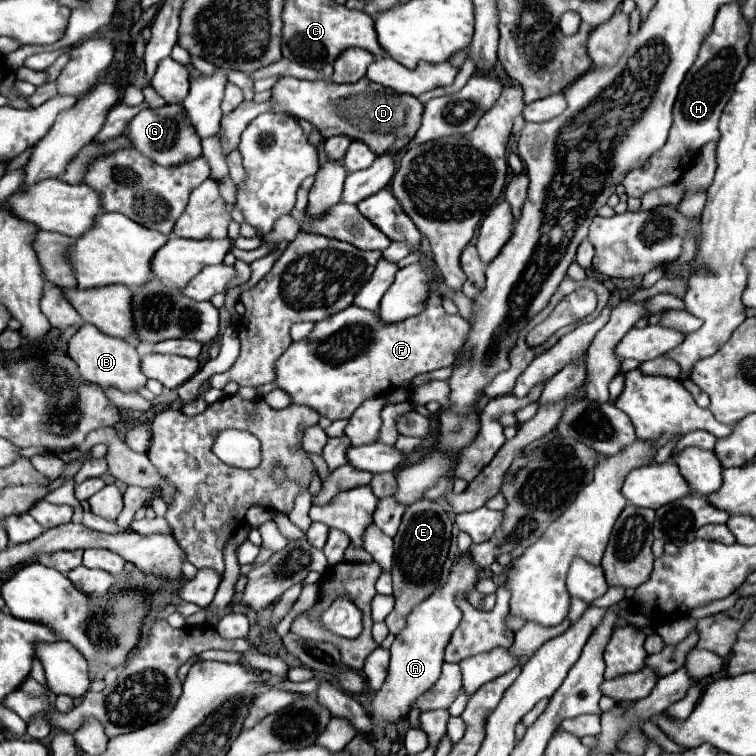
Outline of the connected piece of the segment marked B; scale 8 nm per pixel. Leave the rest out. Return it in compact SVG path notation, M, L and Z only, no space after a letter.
M83 324L73 338L69 340L69 356L77 362L79 372L83 374L83 378L87 382L99 384L101 388L109 388L115 386L123 392L137 392L139 388L145 386L147 378L141 372L141 358L135 350L135 344L121 340L121 338L113 338L103 334L99 328L95 328L93 324Z

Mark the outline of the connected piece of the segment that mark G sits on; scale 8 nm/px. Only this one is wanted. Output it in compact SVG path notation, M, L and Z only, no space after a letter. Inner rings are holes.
M167 104L161 108L145 108L131 122L125 132L131 144L141 150L141 154L149 156L153 162L161 166L177 166L187 160L195 160L201 156L201 138L195 128L189 124L185 110L179 104Z

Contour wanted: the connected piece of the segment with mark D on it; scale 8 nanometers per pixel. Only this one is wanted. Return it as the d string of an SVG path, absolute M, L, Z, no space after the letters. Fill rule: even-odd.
M281 78L273 86L273 112L285 112L295 118L305 118L311 122L325 138L329 136L347 136L351 140L361 140L381 156L381 152L399 152L415 136L423 104L409 94L393 92L379 84L373 84L369 78L361 78L355 84L335 84L327 80L299 80L299 78Z

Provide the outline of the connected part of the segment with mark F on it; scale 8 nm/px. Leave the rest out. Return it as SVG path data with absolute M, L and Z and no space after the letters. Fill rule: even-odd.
M431 294L425 302L425 310L413 318L407 318L397 324L381 326L377 322L377 312L367 312L357 306L349 306L337 316L331 316L329 320L321 320L315 324L313 334L309 334L305 340L293 342L287 352L277 360L277 386L291 394L293 404L305 404L315 408L321 416L327 416L329 420L341 420L349 418L363 400L369 396L381 396L389 394L397 386L413 380L419 374L427 374L437 368L447 368L453 364L453 354L461 348L469 334L469 322L461 318L459 314L451 316L441 306L441 296Z

